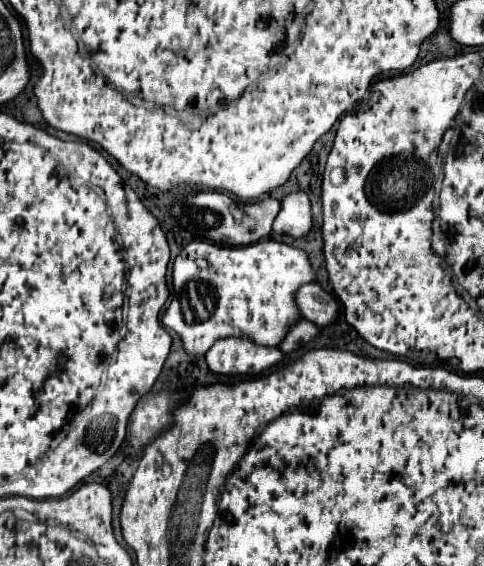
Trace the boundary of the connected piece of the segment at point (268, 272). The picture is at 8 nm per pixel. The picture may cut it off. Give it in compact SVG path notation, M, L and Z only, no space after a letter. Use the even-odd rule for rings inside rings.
M263 239L246 247L222 247L210 241L192 241L180 251L174 261L172 299L162 317L162 323L180 335L184 351L192 357L204 357L216 343L216 339L224 337L246 337L262 347L280 347L292 325L302 319L302 313L296 305L296 291L308 283L318 283L318 277L308 261L306 251L298 247L272 239ZM196 259L206 259L210 263L210 269L200 269L196 265Z

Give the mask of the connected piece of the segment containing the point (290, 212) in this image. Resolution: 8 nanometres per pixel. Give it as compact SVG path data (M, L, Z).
M302 191L286 195L282 199L282 209L274 223L274 233L306 237L310 229L312 229L312 211L308 195Z

